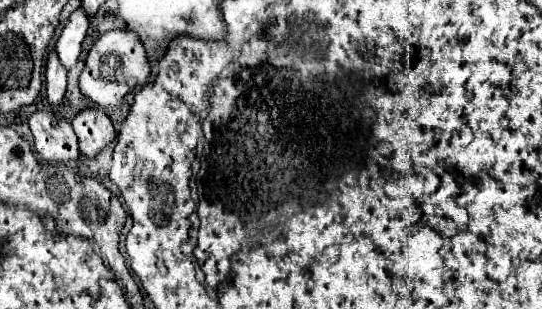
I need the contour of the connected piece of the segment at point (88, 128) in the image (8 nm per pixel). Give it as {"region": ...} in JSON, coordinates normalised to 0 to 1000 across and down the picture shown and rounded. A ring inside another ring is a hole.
{"region":[[[188,353],[148,359],[137,379],[133,411],[137,411],[144,463],[148,463],[148,495],[159,515],[173,515],[214,443],[207,392],[199,385],[196,366],[188,366]]]}

